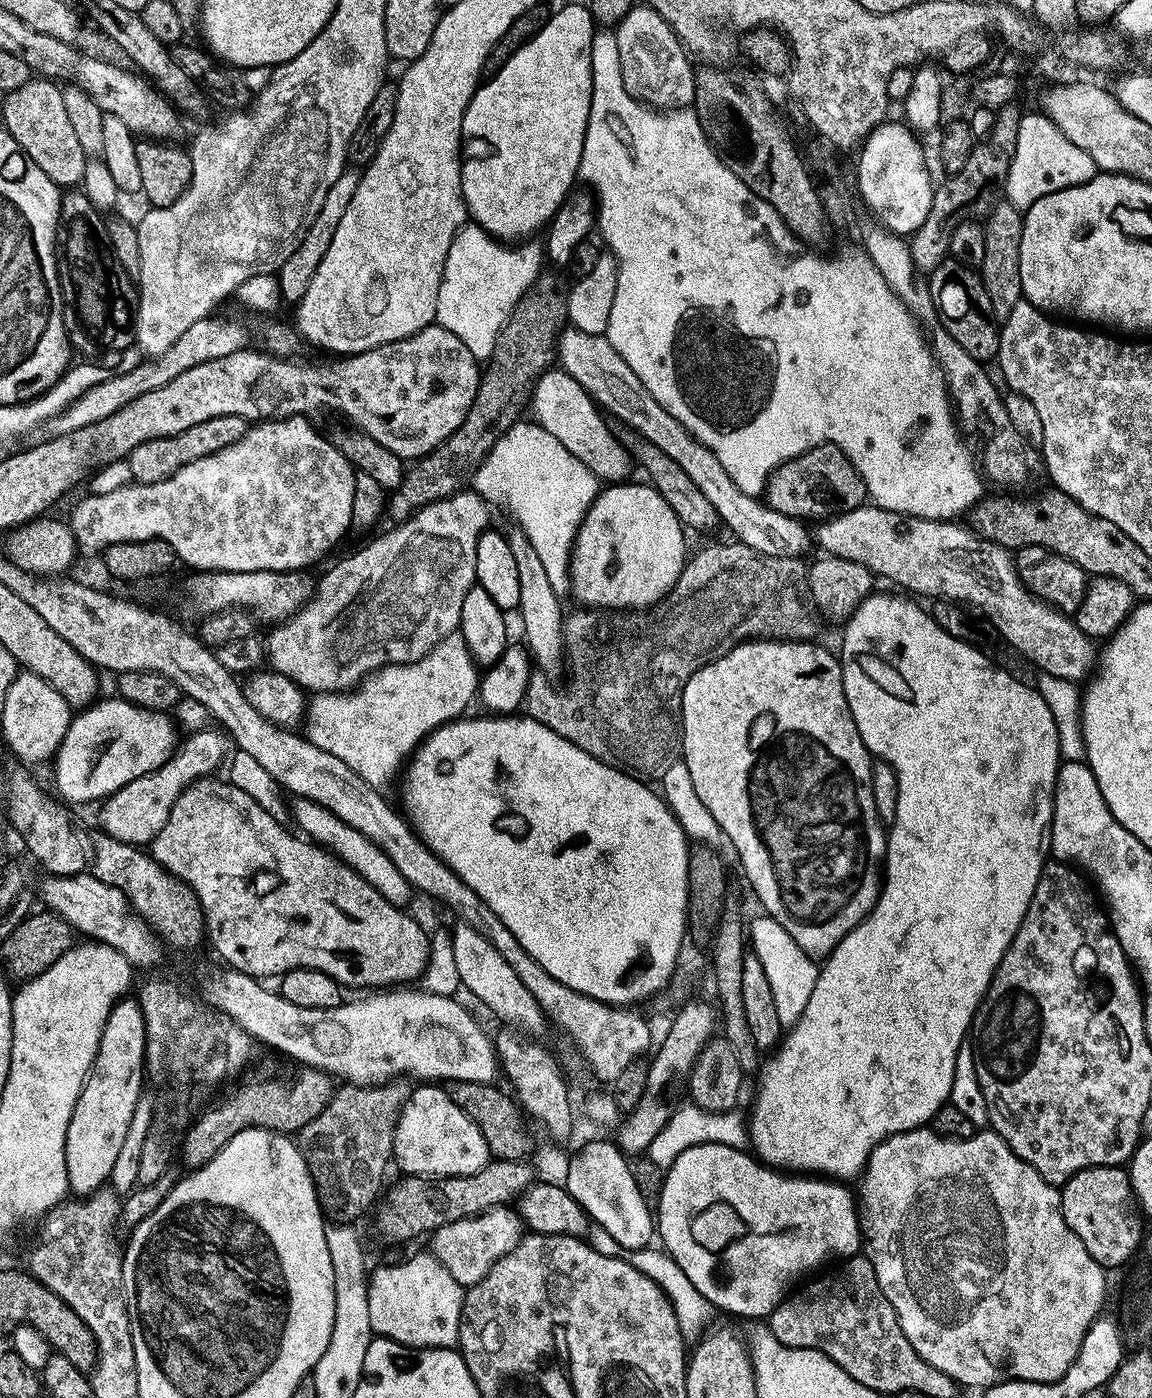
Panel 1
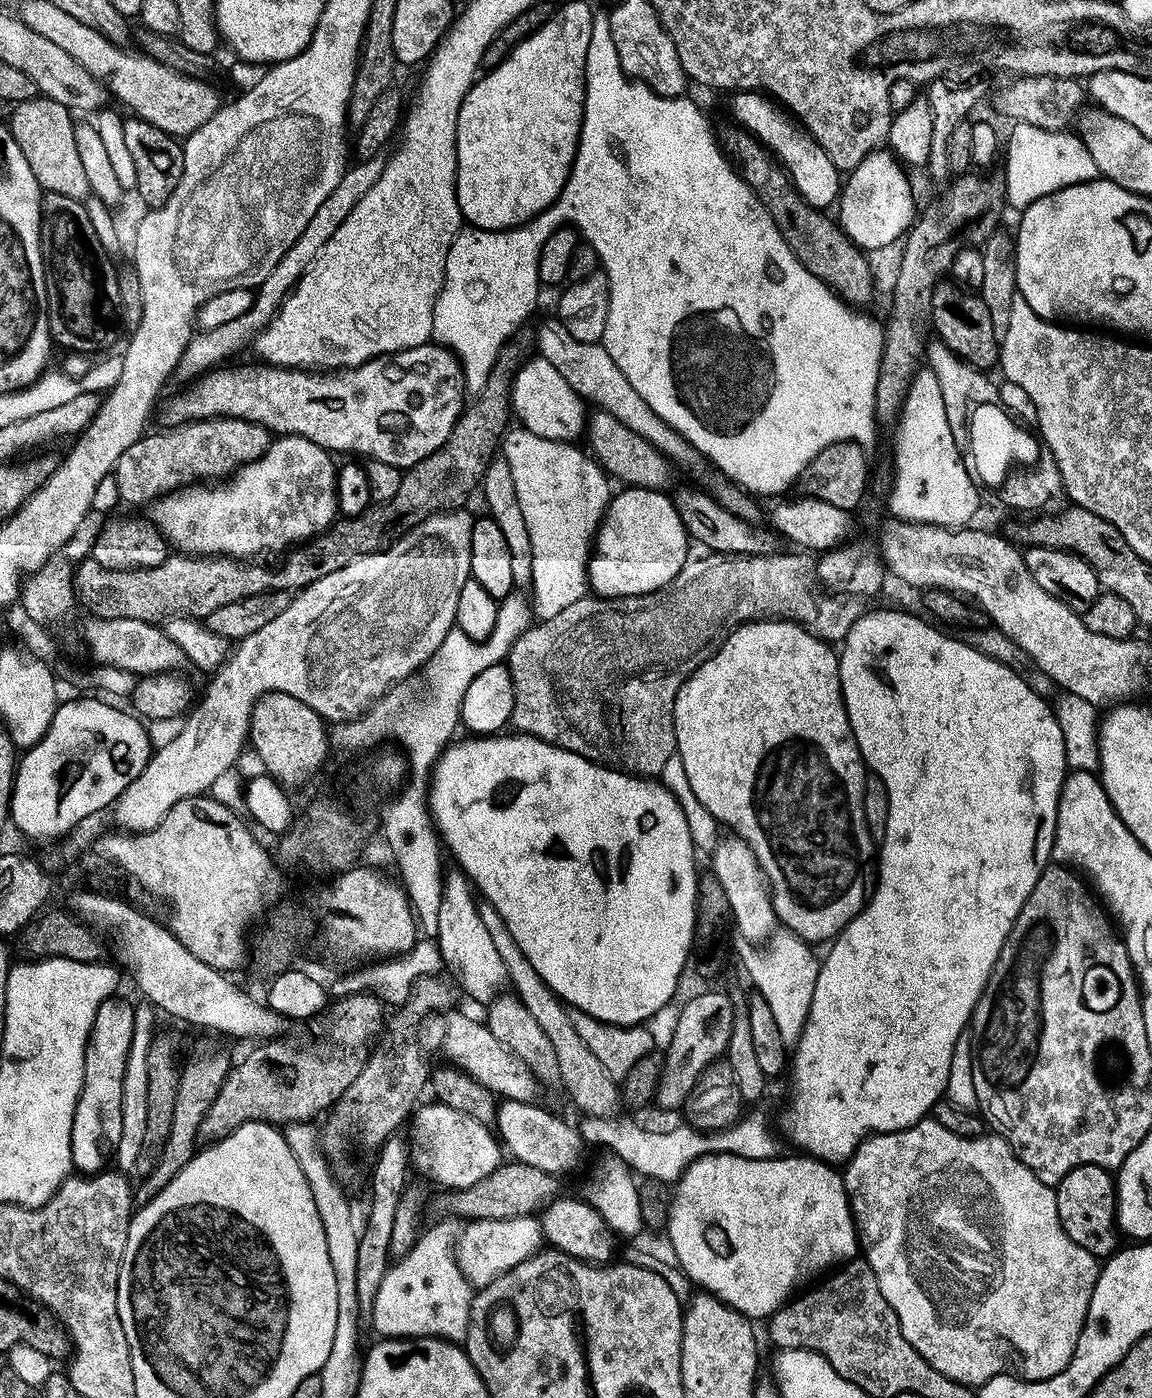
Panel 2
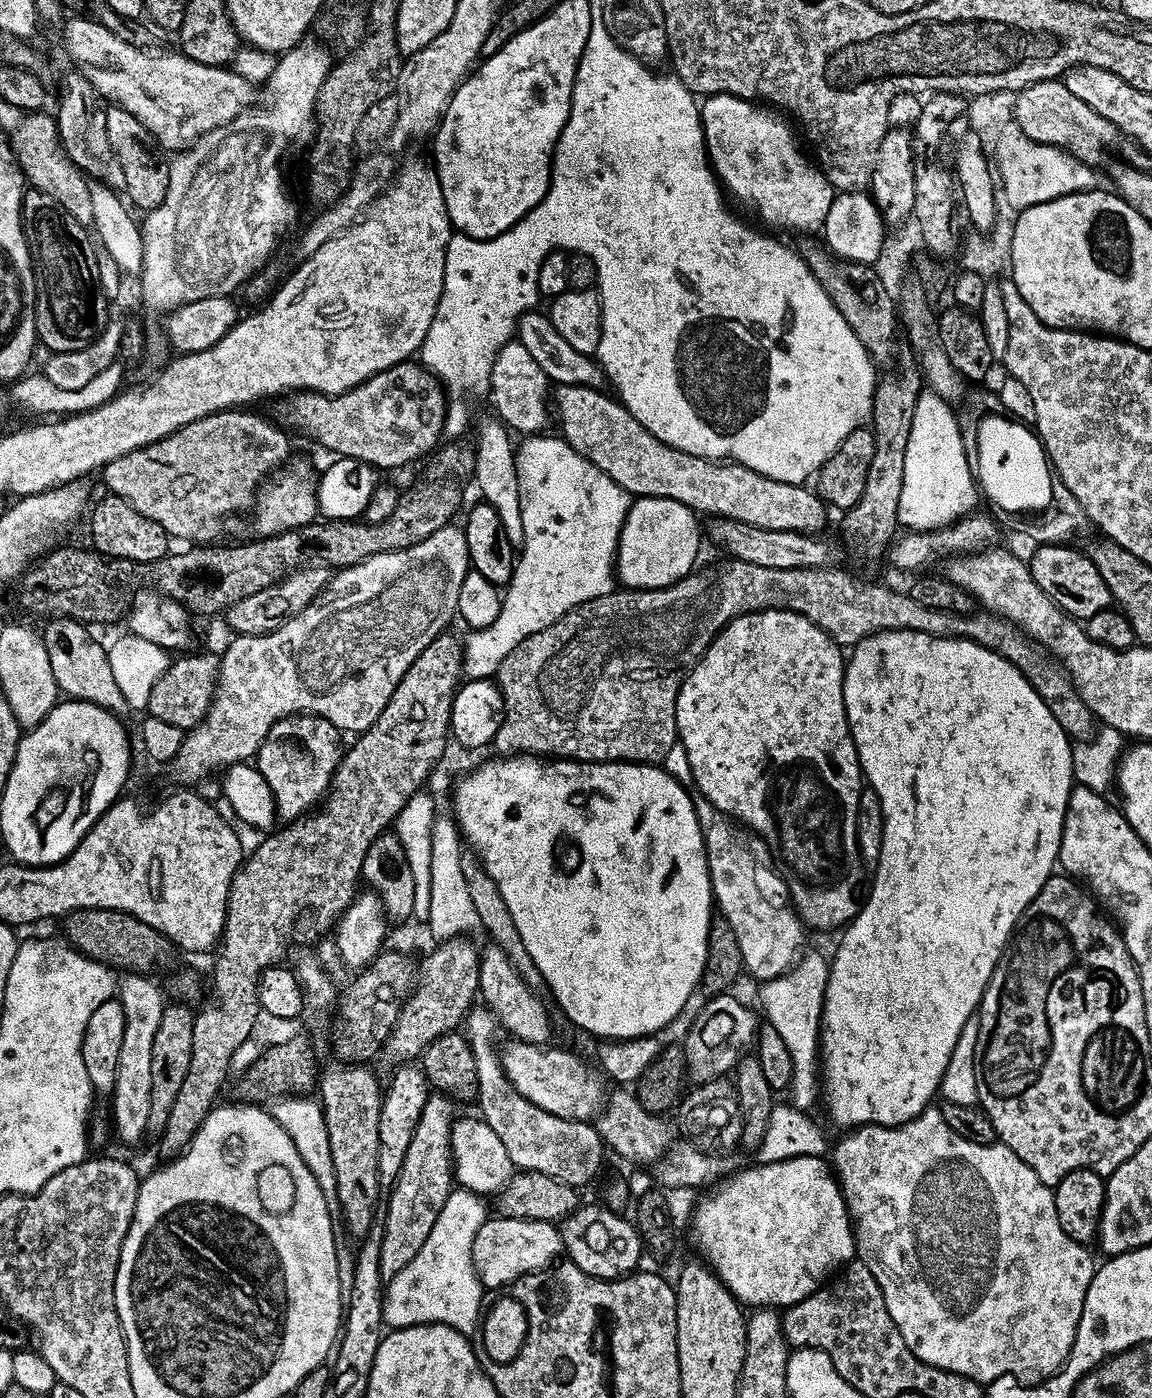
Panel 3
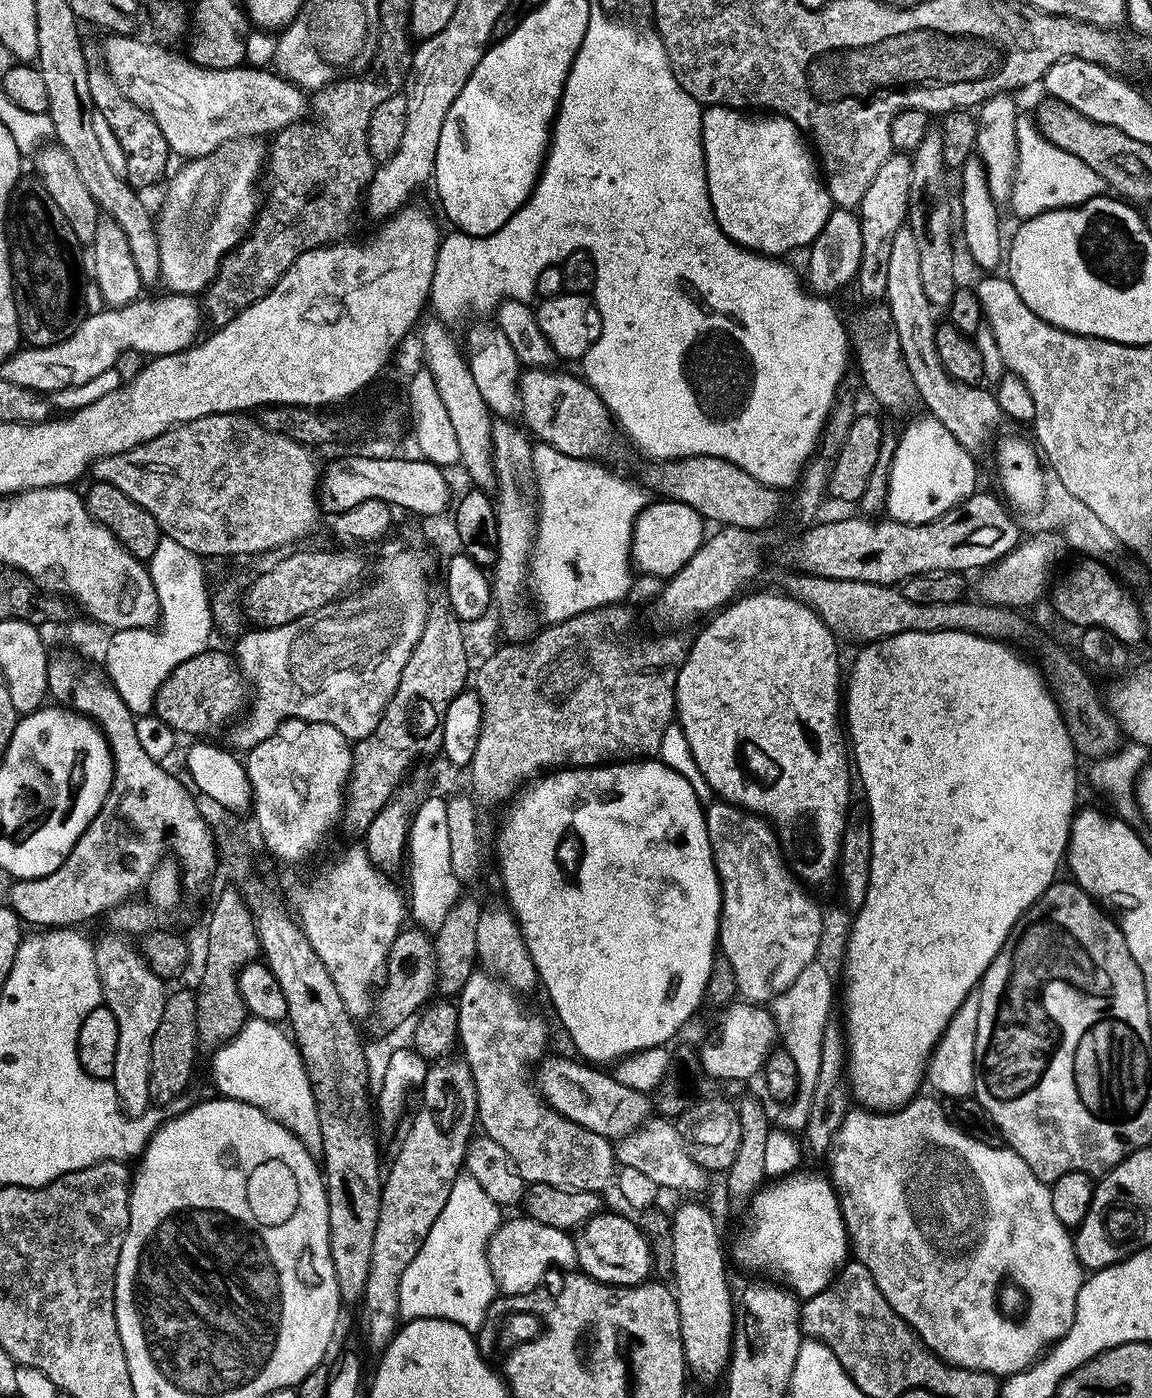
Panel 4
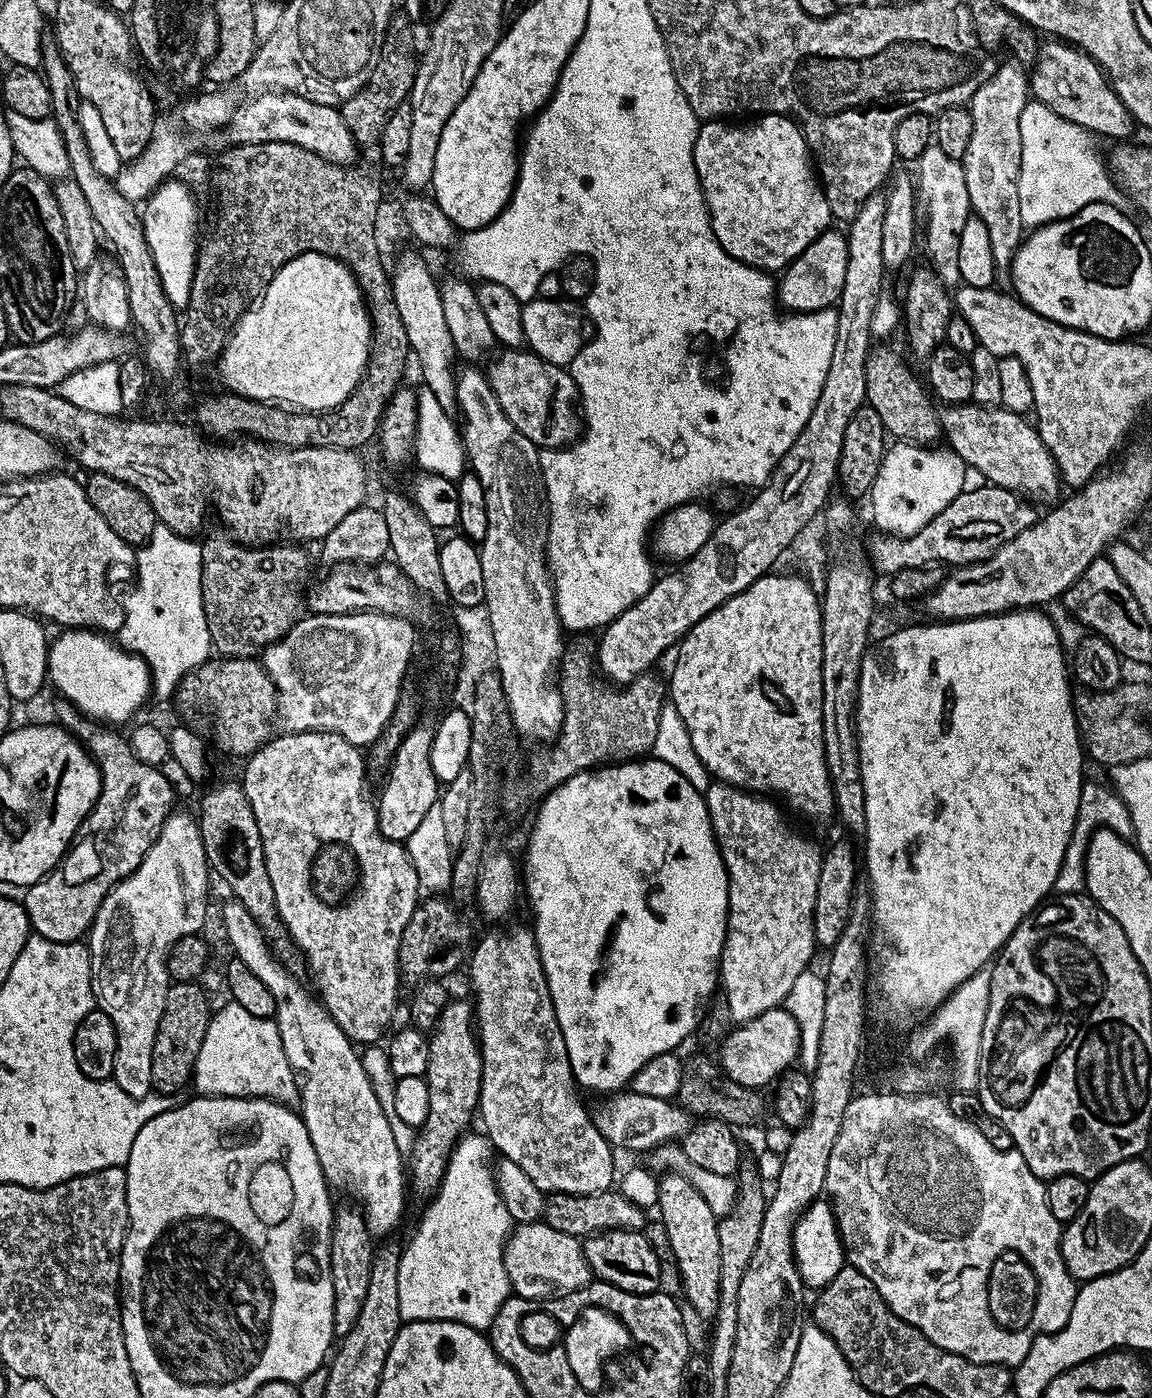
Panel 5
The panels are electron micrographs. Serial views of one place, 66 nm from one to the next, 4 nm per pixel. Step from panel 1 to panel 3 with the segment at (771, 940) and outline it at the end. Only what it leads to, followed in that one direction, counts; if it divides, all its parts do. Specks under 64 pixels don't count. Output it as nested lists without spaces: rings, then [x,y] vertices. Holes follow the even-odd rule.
[[[807,952],[780,976],[765,981],[759,988],[765,1021],[781,1035],[793,1060],[793,1077],[788,1094],[793,1108],[811,1111],[820,1096],[819,1028],[824,1008],[829,961],[818,952]]]

